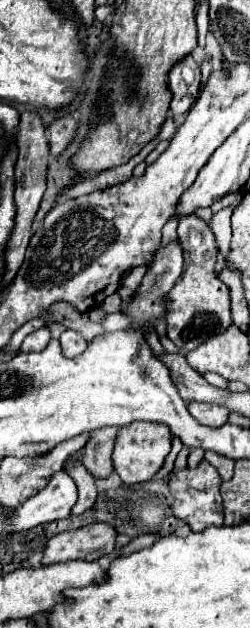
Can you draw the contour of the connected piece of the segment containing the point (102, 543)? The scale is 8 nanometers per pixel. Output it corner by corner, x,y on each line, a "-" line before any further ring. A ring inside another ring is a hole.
107,523
87,525
73,531
63,531
51,537
43,551
43,565
53,565
61,561
97,561
113,553
115,547
115,529

